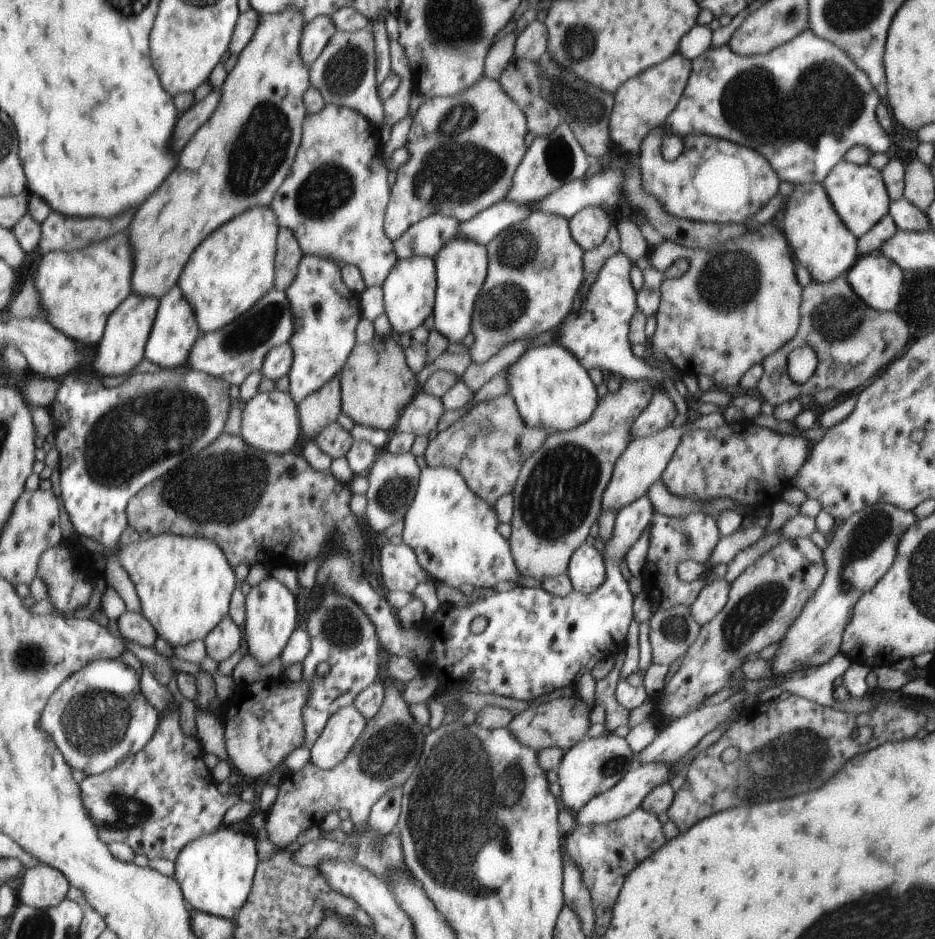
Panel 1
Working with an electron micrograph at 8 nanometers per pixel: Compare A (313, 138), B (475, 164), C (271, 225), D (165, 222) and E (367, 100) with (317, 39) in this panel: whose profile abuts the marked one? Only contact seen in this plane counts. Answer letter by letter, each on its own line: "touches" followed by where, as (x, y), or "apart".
A: apart
B: apart
C: apart
D: touches (300, 51)
E: touches (322, 50)

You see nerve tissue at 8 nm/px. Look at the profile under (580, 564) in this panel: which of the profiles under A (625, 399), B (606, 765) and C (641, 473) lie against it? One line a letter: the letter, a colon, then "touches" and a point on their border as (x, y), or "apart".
A: touches (571, 555)
B: apart
C: apart

